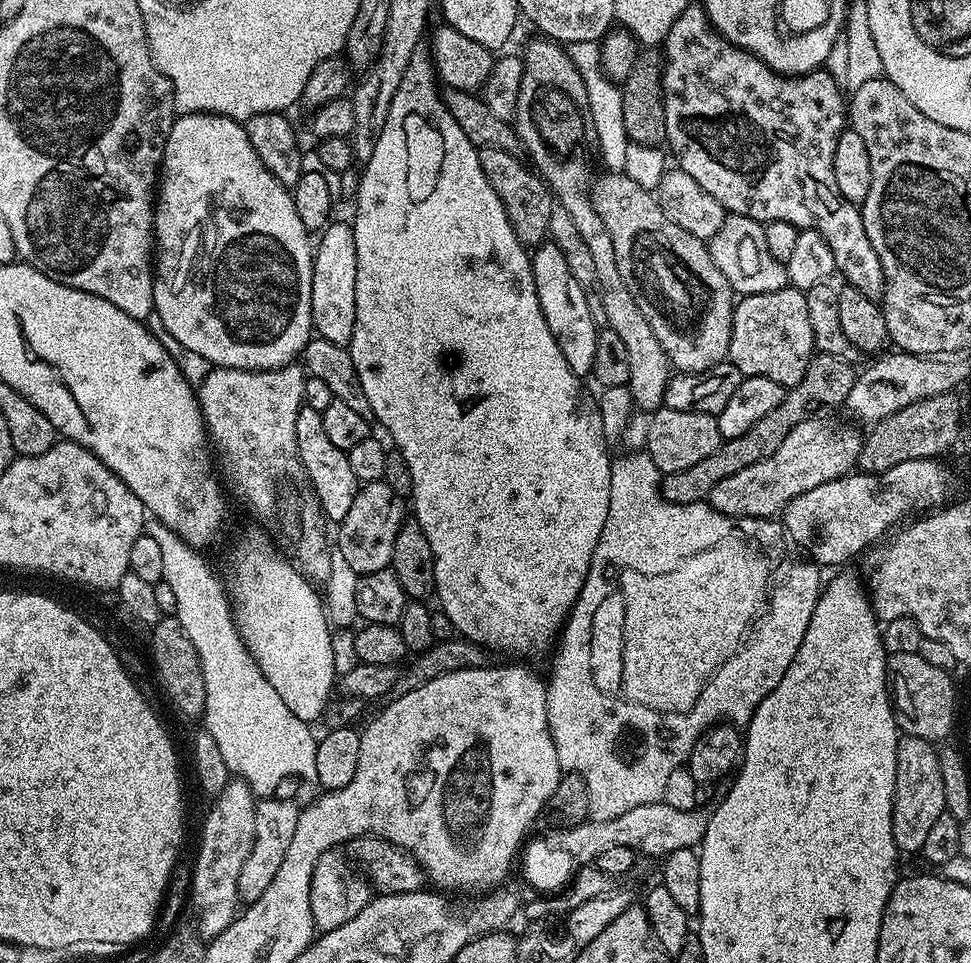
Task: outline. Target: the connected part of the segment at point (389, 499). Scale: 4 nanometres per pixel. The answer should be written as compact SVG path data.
M375 480L369 484L361 483L356 490L354 503L350 506L346 518L338 522L340 533L336 536L335 547L346 558L346 563L360 576L377 572L389 567L394 554L394 538L398 538L398 530L406 519L405 497L394 494L390 486L383 480Z

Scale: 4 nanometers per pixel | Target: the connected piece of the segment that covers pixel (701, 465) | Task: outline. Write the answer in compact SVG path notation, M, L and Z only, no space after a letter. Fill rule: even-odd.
M823 354L813 355L812 361L808 364L806 374L802 382L798 382L793 388L785 391L782 402L776 409L770 410L766 418L754 422L746 434L738 434L738 438L725 440L710 454L710 458L702 458L702 462L697 462L690 466L690 470L681 472L670 472L663 477L662 491L664 499L675 504L698 504L707 501L710 490L722 482L722 478L730 478L730 474L738 474L738 470L746 470L746 466L754 466L754 462L762 462L762 458L770 458L778 446L798 426L798 422L819 417L820 412L827 408L836 408L845 403L854 386L858 372L852 369L853 365L847 360L840 360L836 356L826 356Z

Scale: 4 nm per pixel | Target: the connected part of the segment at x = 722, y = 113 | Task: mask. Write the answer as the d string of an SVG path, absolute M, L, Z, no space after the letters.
M693 2L686 10L682 10L682 14L678 14L674 26L670 26L670 34L664 39L662 51L664 53L666 134L668 135L666 144L667 147L672 147L672 152L676 155L675 163L678 167L686 174L690 174L690 178L694 178L694 182L698 182L698 186L702 186L702 190L706 190L706 194L714 197L724 207L725 213L754 218L761 222L781 220L782 222L790 222L796 228L809 228L822 234L822 238L826 238L830 250L834 250L837 273L841 277L844 275L848 279L845 281L851 287L862 290L862 294L866 294L866 298L879 301L884 295L882 262L878 262L878 254L874 250L874 246L870 246L870 238L866 238L866 226L860 217L860 208L846 202L846 198L842 198L842 190L838 190L838 181L834 178L834 148L838 146L838 138L844 133L850 120L846 92L842 85L827 70L808 72L804 76L781 76L763 60L750 54L745 48L731 44L720 32L716 31L708 20L707 12L696 2Z

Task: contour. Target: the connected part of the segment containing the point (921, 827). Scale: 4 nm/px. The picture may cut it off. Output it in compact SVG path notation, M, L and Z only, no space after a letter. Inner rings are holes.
M901 735L896 742L896 785L894 786L894 842L901 853L916 852L923 849L926 838L934 822L942 813L944 795L942 794L942 770L940 753L933 741L917 736Z

